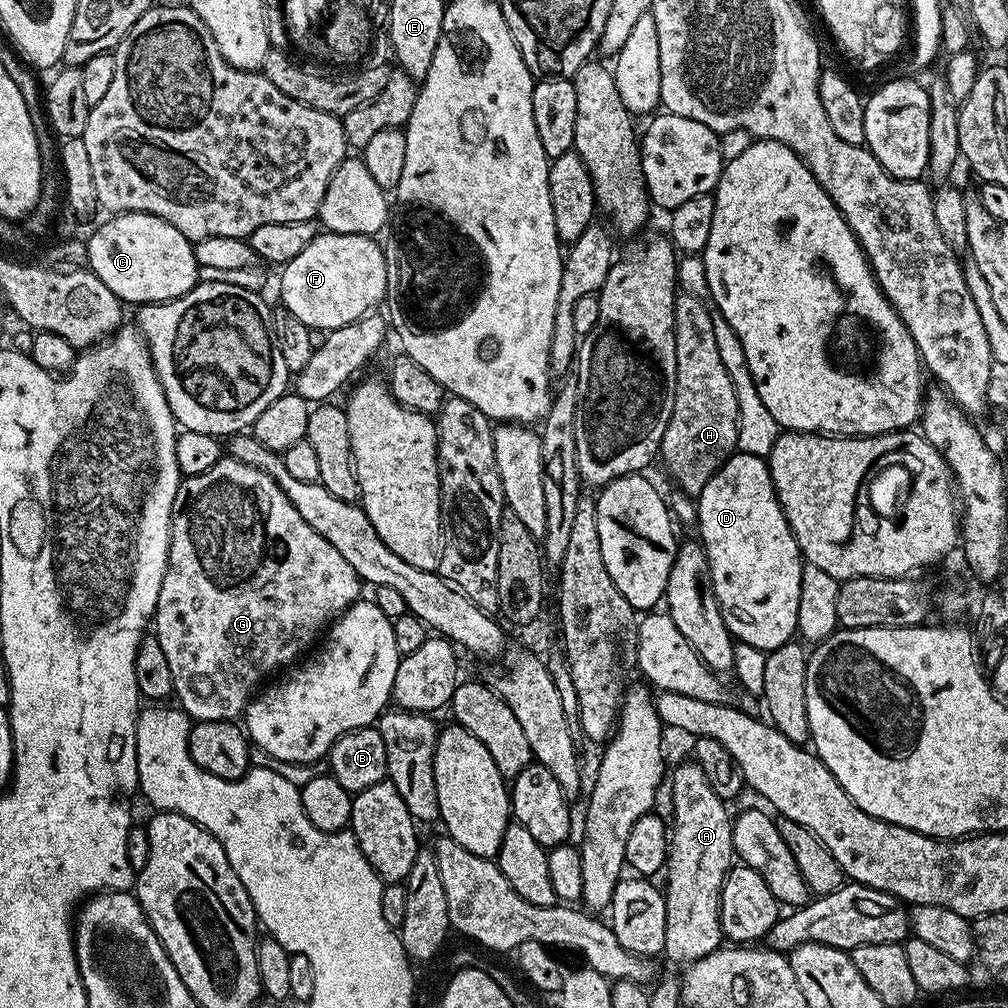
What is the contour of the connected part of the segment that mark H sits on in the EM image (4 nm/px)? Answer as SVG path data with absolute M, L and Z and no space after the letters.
M687 294L677 295L674 306L674 342L676 343L676 393L674 410L666 426L664 440L660 444L661 461L665 460L671 476L681 493L698 498L710 477L737 451L738 398L734 382L718 354L718 342L714 339L714 322L708 313L708 305Z

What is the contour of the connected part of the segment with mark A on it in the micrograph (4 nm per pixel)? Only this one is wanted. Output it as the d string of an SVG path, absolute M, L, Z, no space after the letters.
M688 760L688 762L684 762L678 765L673 774L671 771L670 779L668 782L668 787L669 786L674 822L672 821L672 829L670 832L668 863L664 870L664 875L666 874L666 886L664 885L666 900L666 942L664 943L664 954L665 957L668 956L674 962L689 964L696 960L701 960L702 957L706 956L706 954L710 954L718 947L721 947L724 942L724 935L720 929L720 898L724 879L728 871L731 869L735 857L735 852L733 850L733 817L731 811L728 812L727 810L727 808L729 808L727 803L724 800L718 798L717 794L714 793L713 787L709 784L709 780L702 773L702 768L698 766L694 760Z

